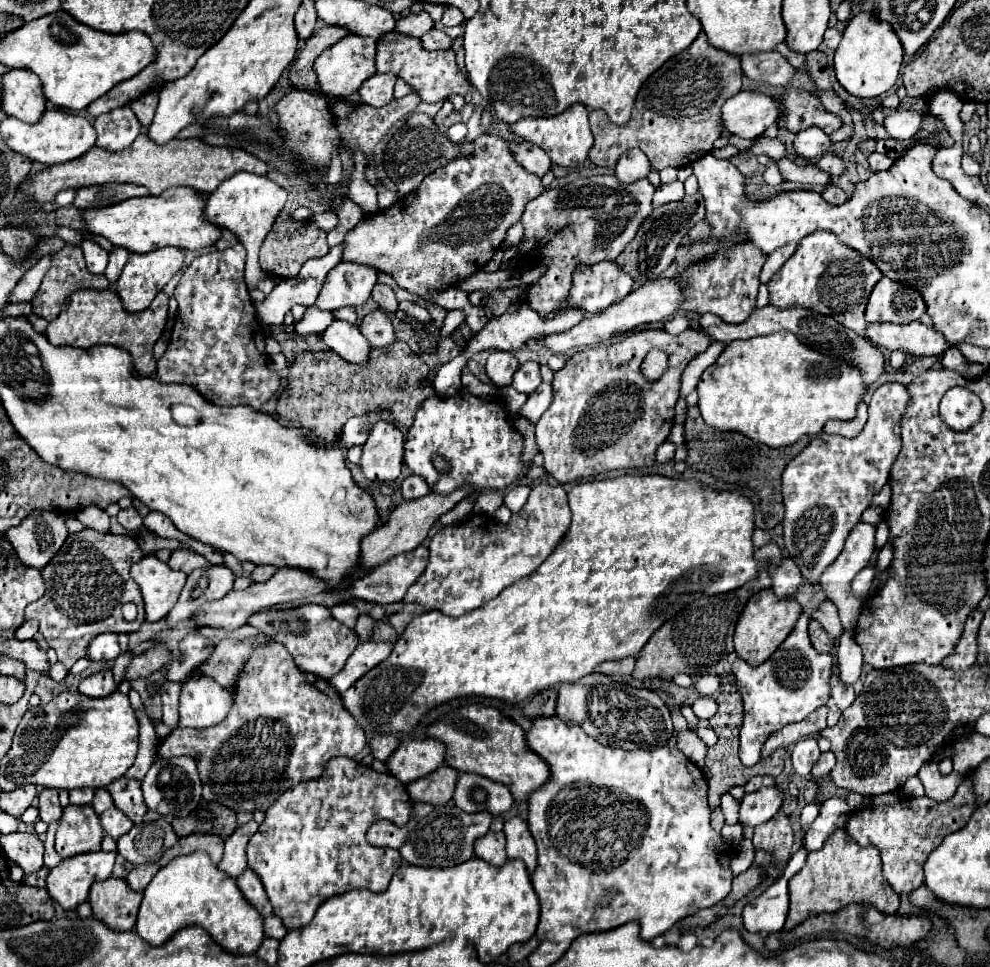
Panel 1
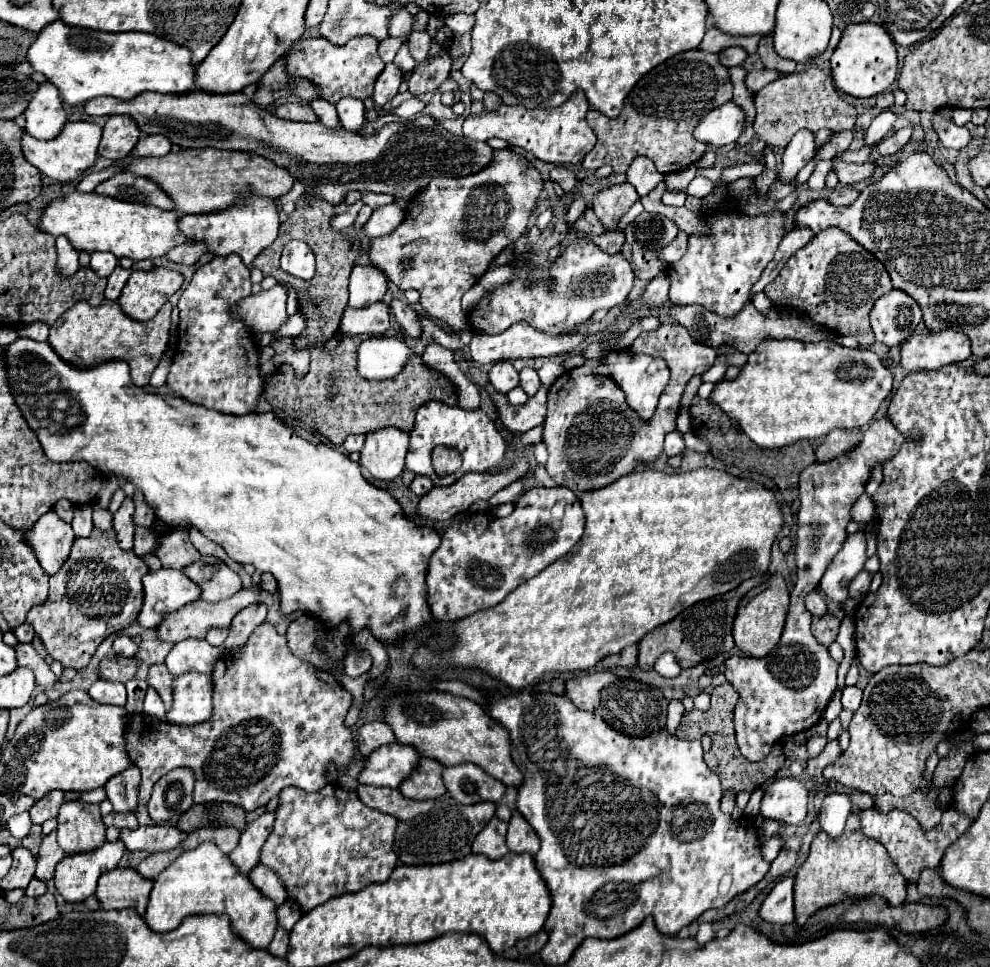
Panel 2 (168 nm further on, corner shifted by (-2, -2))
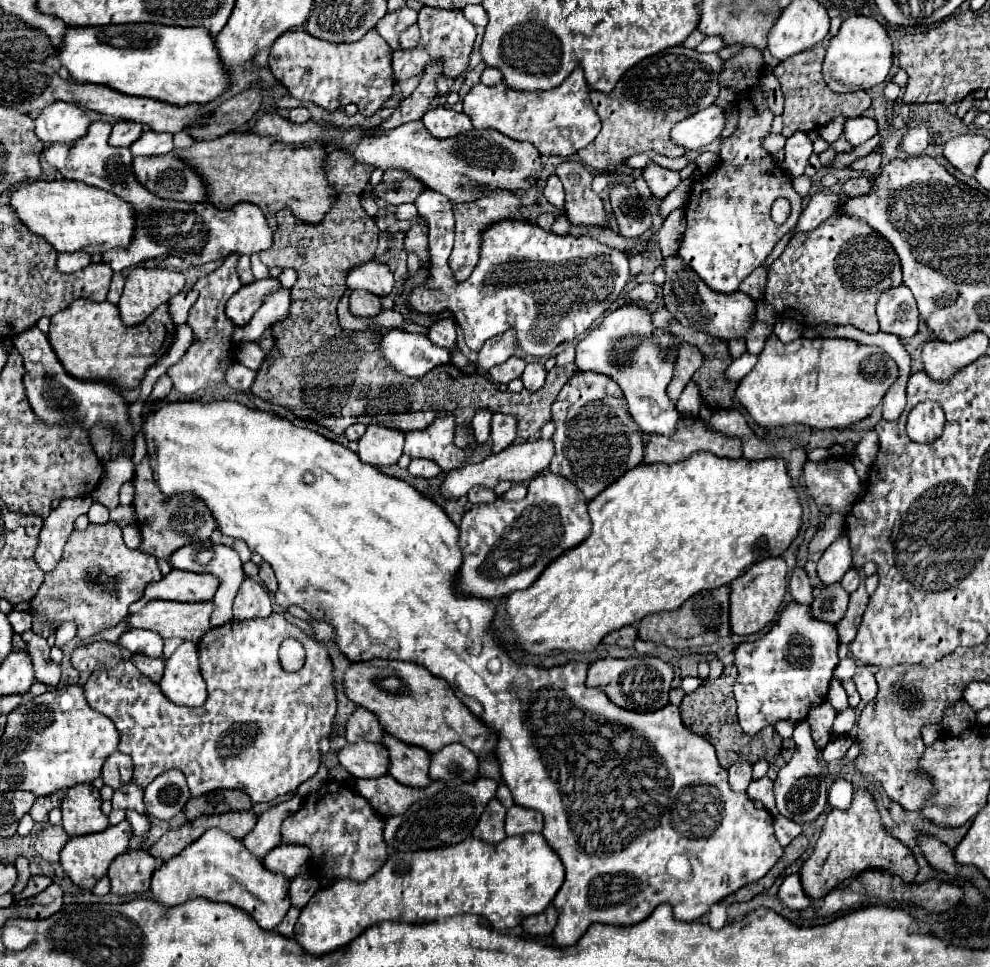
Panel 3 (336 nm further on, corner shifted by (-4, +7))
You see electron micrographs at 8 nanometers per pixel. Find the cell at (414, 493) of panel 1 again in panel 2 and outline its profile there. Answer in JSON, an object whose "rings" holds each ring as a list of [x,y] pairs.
{"rings":[[[416,475],[416,479],[414,479],[414,481],[412,481],[412,485],[410,485],[410,489],[412,489],[418,497],[426,495],[432,487],[434,487],[434,485],[432,485],[432,481],[430,481],[428,477],[424,477],[424,475]]]}

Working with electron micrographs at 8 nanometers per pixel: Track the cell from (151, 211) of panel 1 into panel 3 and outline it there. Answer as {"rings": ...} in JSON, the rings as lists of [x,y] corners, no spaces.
{"rings":[[[24,182],[12,190],[10,208],[16,212],[20,222],[30,228],[30,232],[42,236],[56,252],[106,252],[112,248],[122,248],[130,244],[134,230],[134,210],[130,204],[124,204],[122,198],[112,192],[72,182]]]}

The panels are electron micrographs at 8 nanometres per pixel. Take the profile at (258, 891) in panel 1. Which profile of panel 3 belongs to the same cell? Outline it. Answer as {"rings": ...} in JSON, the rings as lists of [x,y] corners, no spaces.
{"rings":[[[280,844],[272,852],[268,852],[268,856],[264,858],[264,866],[270,872],[294,878],[304,870],[308,870],[310,858],[312,852],[308,846],[302,848],[300,844]]]}

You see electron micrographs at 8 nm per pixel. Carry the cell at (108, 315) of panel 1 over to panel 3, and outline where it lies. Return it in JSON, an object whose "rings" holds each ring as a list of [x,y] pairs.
{"rings":[[[84,298],[74,300],[50,320],[48,340],[66,372],[78,380],[112,382],[118,390],[132,390],[140,386],[146,370],[162,356],[168,338],[174,336],[174,324],[166,304],[154,310],[144,324],[134,326],[132,330],[122,324],[114,304],[90,302]]]}

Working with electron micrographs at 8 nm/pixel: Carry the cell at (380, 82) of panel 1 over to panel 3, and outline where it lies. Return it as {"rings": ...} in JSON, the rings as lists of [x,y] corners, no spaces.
{"rings":[[[424,6],[418,14],[420,26],[420,42],[412,50],[396,50],[392,58],[394,76],[396,80],[408,80],[418,76],[426,70],[428,62],[442,62],[442,76],[444,78],[458,78],[470,60],[470,52],[476,40],[476,26],[462,16],[462,10],[440,10]]]}

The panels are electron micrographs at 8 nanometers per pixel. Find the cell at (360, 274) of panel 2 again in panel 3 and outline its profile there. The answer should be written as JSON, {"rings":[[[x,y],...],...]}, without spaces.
{"rings":[[[368,262],[356,266],[352,272],[348,272],[348,286],[352,290],[364,288],[376,296],[388,296],[394,290],[394,276],[382,262]]]}

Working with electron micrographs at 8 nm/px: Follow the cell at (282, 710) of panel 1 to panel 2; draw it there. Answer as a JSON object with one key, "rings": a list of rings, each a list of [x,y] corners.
{"rings":[[[262,623],[248,645],[224,653],[212,681],[214,715],[206,723],[172,725],[144,713],[128,717],[128,755],[142,773],[136,810],[140,826],[153,825],[146,808],[152,785],[174,767],[194,769],[196,803],[226,801],[254,811],[288,785],[320,791],[330,783],[328,767],[346,767],[354,757],[354,733],[344,723],[352,695],[332,673],[294,657],[286,637],[272,625]]]}

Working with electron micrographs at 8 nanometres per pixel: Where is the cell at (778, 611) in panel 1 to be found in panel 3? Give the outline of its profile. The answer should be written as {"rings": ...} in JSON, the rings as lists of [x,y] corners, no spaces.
{"rings":[[[766,558],[730,584],[730,628],[734,634],[748,636],[772,622],[786,594],[786,572],[782,558]]]}

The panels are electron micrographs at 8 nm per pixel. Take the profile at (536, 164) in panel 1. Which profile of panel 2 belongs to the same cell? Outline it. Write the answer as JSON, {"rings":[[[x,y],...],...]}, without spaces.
{"rings":[[[554,167],[550,171],[550,179],[554,183],[558,183],[566,193],[572,193],[572,189],[576,187],[576,177],[574,177],[574,171],[566,169],[566,167]]]}

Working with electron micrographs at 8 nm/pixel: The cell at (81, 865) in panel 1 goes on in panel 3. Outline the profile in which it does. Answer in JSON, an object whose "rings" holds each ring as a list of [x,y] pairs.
{"rings":[[[124,820],[116,826],[108,826],[104,832],[96,832],[96,834],[86,834],[86,836],[78,836],[78,838],[70,838],[66,842],[66,846],[60,852],[60,864],[64,868],[64,872],[72,878],[72,882],[80,888],[92,890],[94,884],[108,872],[110,862],[118,856],[124,854],[128,850],[128,842],[132,836],[132,828],[130,822]]]}

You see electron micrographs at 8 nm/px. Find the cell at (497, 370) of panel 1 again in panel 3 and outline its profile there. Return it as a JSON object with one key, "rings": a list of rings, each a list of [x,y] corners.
{"rings":[[[510,356],[504,364],[494,366],[494,368],[490,370],[490,378],[492,378],[494,382],[498,382],[498,384],[508,384],[510,380],[516,380],[516,378],[522,376],[524,366],[526,366],[526,362],[524,362],[522,358]]]}

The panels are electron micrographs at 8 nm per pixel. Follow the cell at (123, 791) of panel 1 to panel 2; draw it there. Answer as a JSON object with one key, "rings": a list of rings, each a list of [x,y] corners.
{"rings":[[[136,765],[128,767],[126,771],[114,775],[106,785],[106,795],[118,813],[134,813],[138,807],[138,793],[140,793],[140,769]]]}

